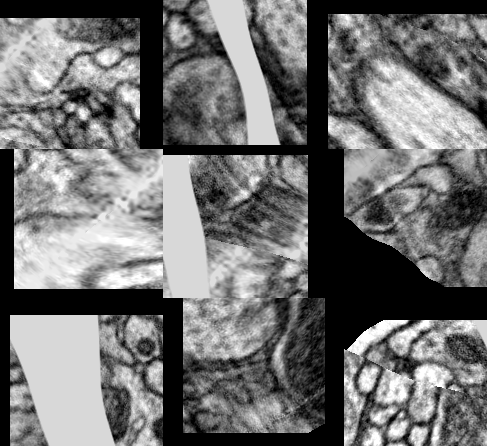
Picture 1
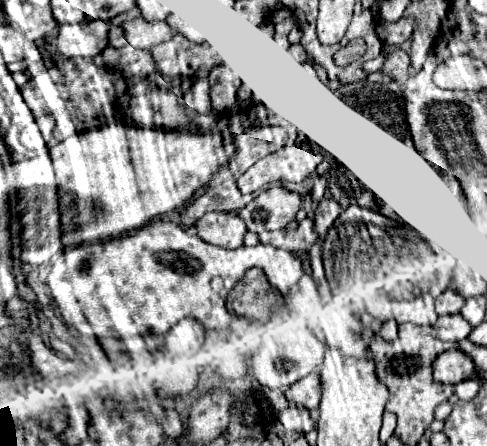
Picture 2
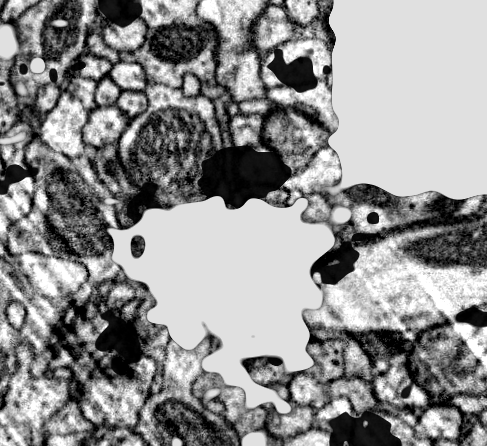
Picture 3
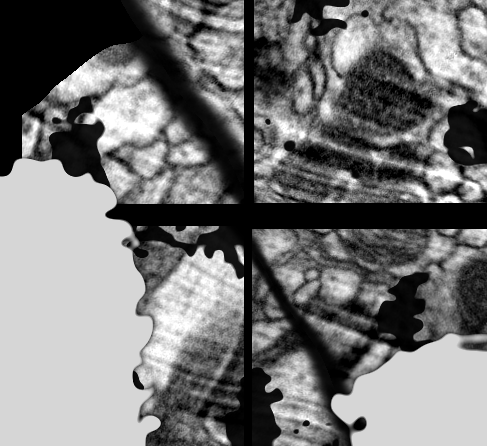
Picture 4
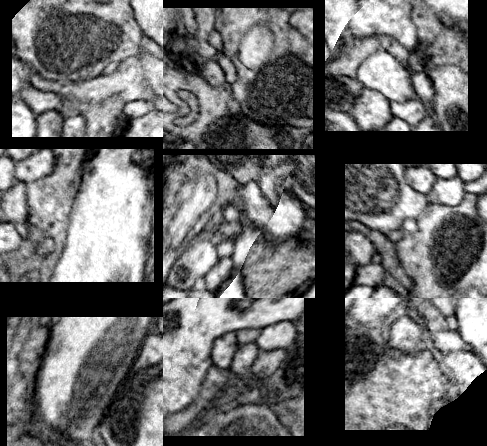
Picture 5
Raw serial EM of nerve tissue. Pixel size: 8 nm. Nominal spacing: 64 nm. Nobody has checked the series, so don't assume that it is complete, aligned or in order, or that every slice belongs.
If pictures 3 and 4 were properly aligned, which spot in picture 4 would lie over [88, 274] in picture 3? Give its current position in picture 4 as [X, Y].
[338, 75]

